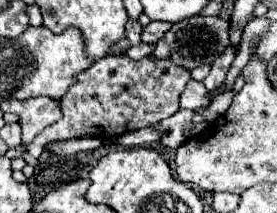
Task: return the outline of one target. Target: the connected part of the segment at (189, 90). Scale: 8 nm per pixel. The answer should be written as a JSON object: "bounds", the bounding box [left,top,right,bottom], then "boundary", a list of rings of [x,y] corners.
{"bounds":[180,80,210,110],"boundary":[[[190,80],[188,86],[184,88],[182,96],[180,96],[180,108],[188,108],[188,110],[198,110],[198,108],[208,108],[210,100],[208,100],[208,90],[204,88],[202,82]]]}

